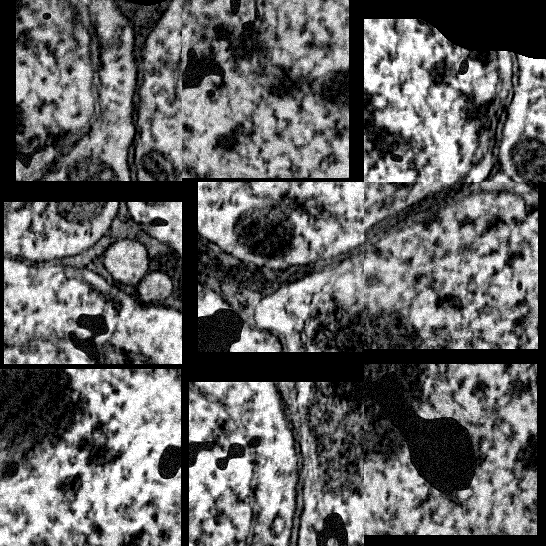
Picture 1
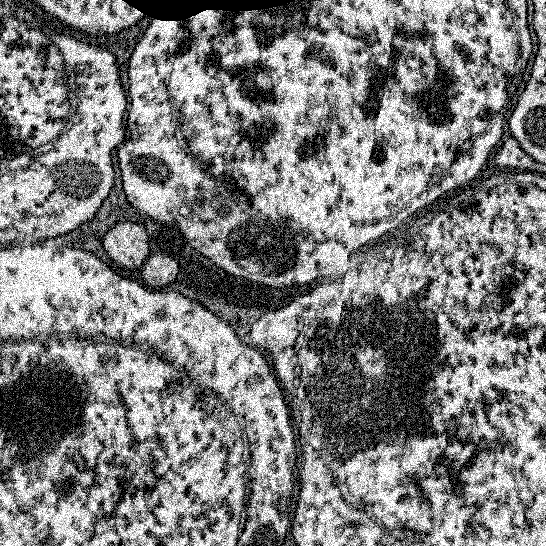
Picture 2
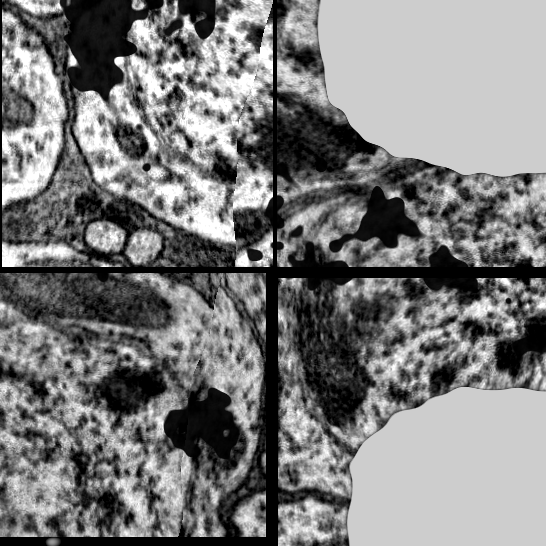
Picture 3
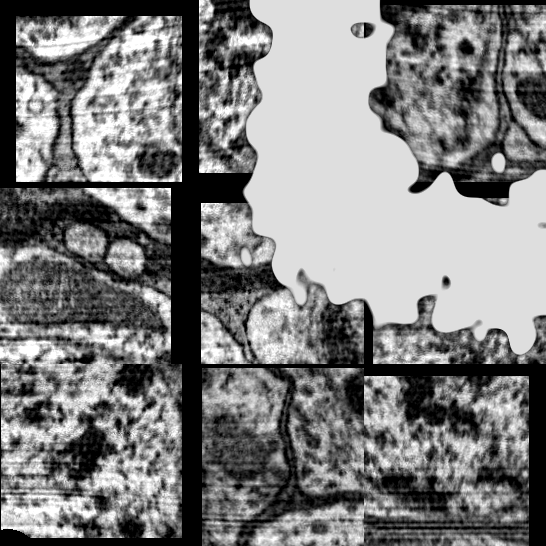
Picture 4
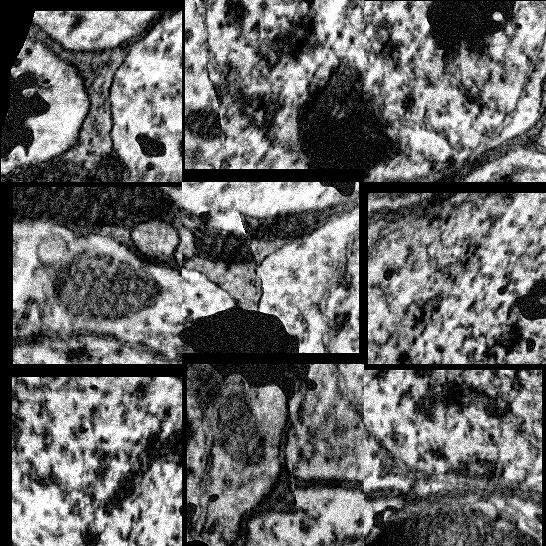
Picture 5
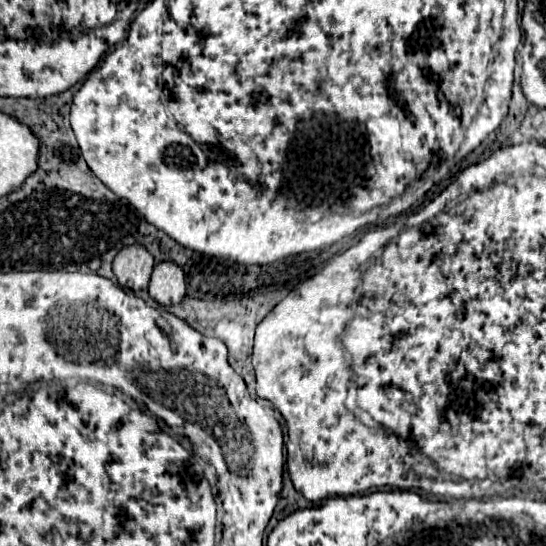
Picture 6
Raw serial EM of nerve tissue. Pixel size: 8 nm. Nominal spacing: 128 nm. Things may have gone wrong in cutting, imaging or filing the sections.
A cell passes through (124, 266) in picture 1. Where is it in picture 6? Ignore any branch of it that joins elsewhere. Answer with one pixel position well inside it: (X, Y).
(134, 268)

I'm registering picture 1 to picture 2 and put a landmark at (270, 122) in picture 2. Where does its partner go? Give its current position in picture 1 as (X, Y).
(238, 126)

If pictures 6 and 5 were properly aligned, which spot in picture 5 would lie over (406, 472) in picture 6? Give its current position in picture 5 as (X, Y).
(389, 466)

